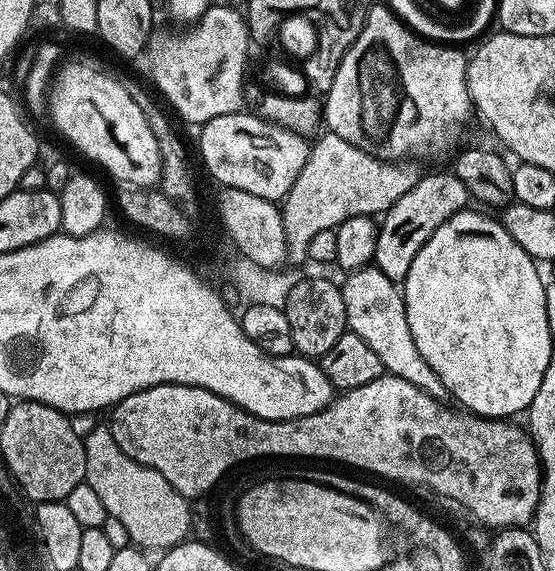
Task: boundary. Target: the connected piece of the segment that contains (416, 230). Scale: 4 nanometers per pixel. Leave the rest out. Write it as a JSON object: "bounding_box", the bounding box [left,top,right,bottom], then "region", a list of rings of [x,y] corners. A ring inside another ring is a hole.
{"bounding_box":[374,170,469,284],"region":[[[451,170],[436,171],[433,175],[421,174],[414,189],[410,189],[410,193],[402,193],[402,197],[398,197],[398,201],[394,201],[392,208],[379,220],[374,265],[394,284],[403,284],[406,273],[410,273],[410,265],[414,265],[414,257],[418,257],[418,249],[434,237],[434,229],[454,213],[465,210],[469,203],[466,185]]]}

